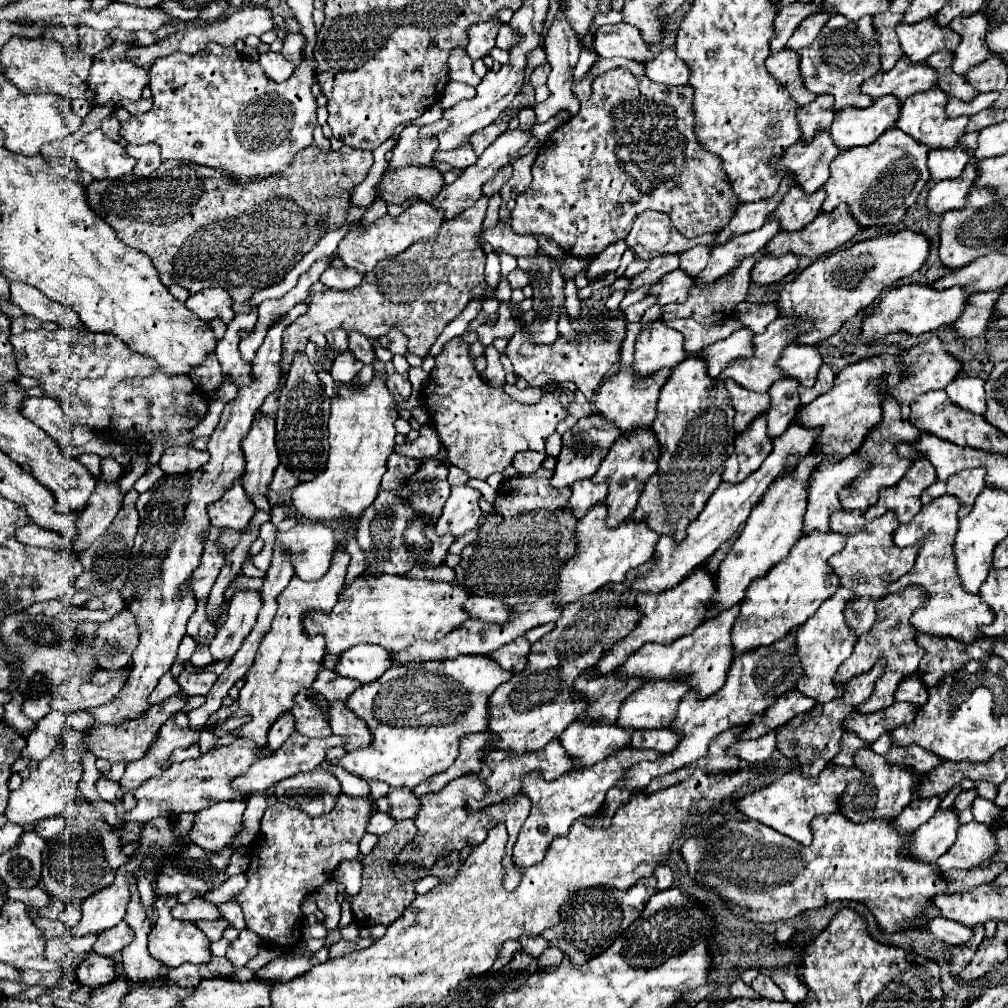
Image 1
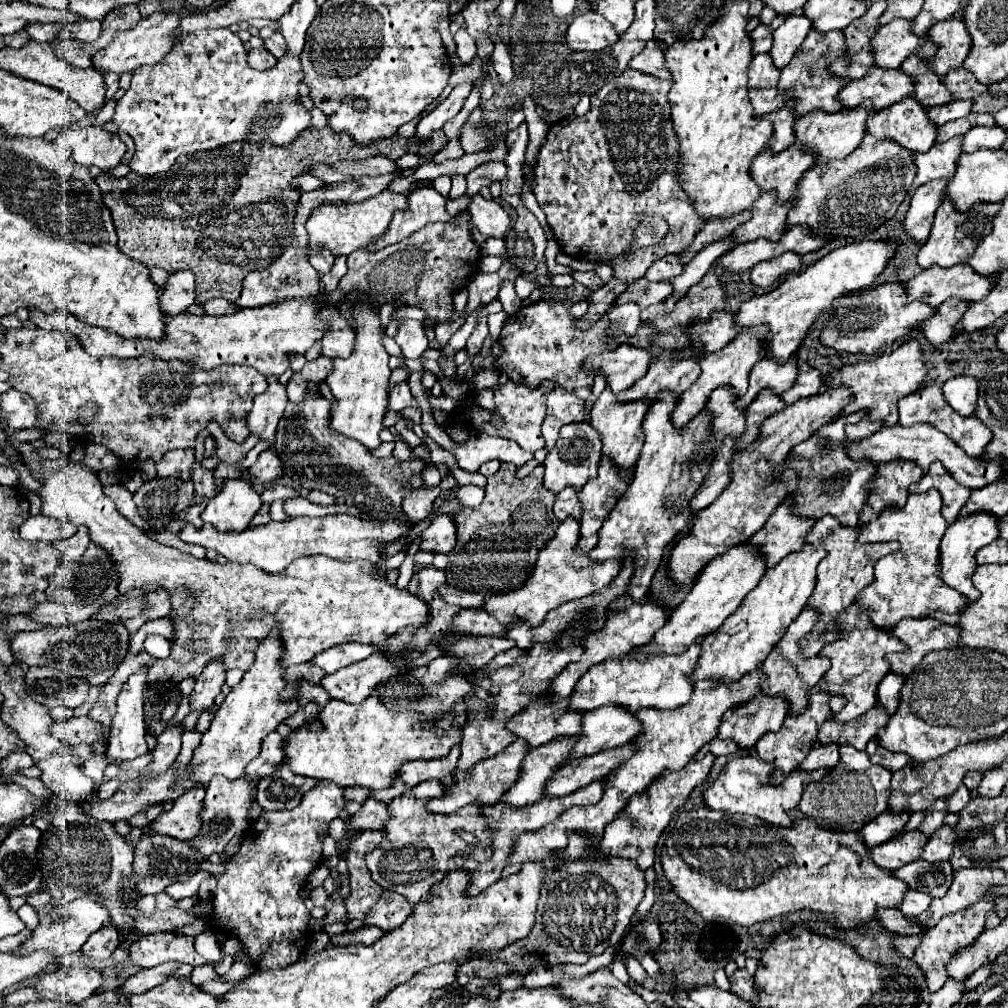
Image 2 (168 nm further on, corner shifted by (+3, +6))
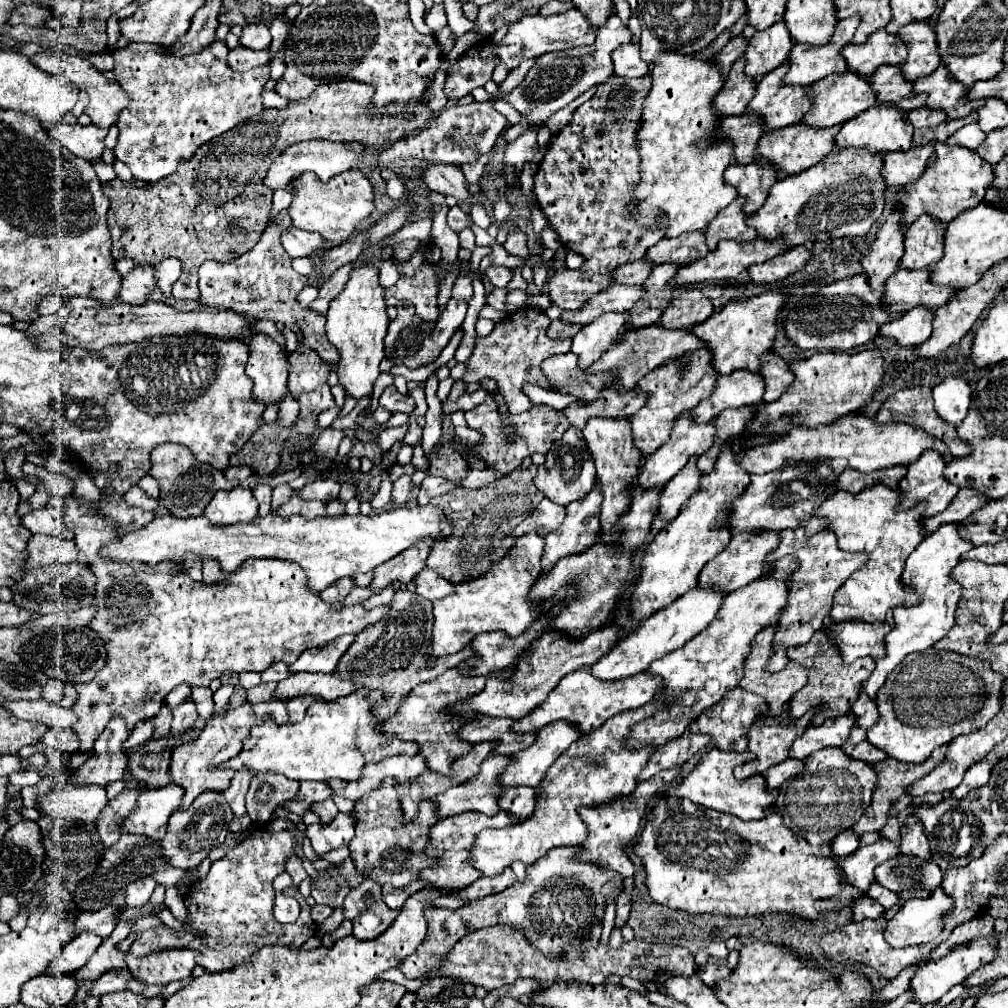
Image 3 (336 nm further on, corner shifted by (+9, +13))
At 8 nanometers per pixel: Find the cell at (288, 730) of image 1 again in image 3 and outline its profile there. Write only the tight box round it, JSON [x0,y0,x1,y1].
[224,771,252,817]

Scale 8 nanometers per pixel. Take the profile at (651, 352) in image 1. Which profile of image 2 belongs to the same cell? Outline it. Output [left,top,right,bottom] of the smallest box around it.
[586,342,654,394]

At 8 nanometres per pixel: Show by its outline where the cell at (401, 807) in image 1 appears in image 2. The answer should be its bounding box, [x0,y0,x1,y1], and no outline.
[350,798,390,830]

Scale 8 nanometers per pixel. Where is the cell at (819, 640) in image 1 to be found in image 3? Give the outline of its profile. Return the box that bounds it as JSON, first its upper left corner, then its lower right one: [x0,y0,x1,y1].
[740,627,808,715]

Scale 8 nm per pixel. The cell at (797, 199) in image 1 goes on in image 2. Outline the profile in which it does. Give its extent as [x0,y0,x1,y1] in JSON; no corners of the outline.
[734,192,790,244]

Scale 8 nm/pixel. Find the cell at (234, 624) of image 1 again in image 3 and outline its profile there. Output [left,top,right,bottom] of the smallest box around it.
[170,701,198,737]

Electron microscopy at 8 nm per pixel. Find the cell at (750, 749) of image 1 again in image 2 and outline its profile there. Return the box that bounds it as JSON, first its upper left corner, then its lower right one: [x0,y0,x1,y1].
[700,738,740,756]

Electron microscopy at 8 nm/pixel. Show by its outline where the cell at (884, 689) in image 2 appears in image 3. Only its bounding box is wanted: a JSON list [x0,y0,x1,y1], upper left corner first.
[850,691,880,729]

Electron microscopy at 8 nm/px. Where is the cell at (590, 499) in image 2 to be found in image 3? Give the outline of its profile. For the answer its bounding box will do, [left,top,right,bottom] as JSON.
[542,487,602,573]

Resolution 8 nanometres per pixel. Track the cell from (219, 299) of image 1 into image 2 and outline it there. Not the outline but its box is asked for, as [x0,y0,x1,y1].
[160,270,198,314]

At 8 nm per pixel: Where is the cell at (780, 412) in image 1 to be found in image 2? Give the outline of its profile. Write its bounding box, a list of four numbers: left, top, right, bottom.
[740,390,786,446]

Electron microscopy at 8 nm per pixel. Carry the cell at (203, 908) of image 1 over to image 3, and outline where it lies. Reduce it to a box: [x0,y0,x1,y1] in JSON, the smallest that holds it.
[126,877,156,907]

